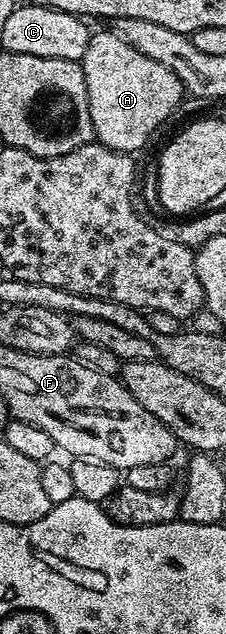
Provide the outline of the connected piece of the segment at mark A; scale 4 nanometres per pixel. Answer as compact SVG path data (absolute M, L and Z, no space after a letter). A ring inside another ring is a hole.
M105 31L105 33L93 32L88 39L86 47L86 55L83 59L84 74L86 75L86 91L90 99L90 119L94 123L94 131L96 132L95 140L99 144L106 146L108 149L113 149L119 153L135 154L136 149L140 149L152 137L152 132L171 115L175 109L179 110L182 105L182 98L185 96L186 90L183 83L178 79L178 75L174 75L174 71L170 71L170 67L162 67L162 63L154 63L154 59L146 59L146 55L142 55L142 51L134 51L134 47L130 47L130 43L126 43L117 33Z

